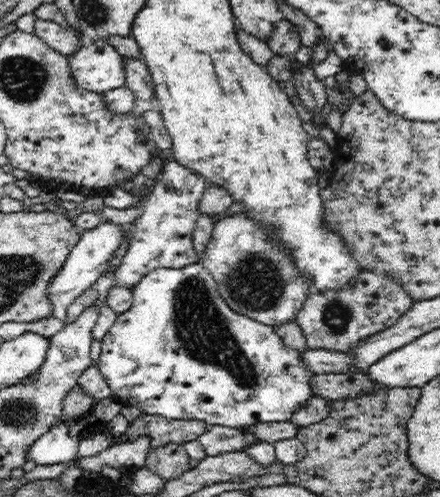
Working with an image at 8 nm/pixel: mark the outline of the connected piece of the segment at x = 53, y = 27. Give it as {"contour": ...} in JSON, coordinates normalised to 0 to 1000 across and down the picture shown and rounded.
{"contour":[[[80,38],[77,66],[86,72],[107,93],[114,93],[132,107],[148,111],[164,111],[180,101],[175,74],[161,56],[148,56],[134,46],[102,40]]]}

